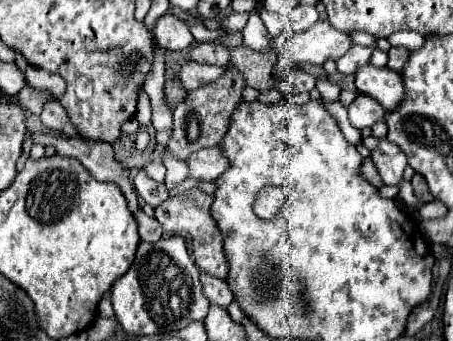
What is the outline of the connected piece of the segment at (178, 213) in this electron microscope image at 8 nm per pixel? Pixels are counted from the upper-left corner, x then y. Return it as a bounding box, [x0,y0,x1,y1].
[156,187,228,279]

